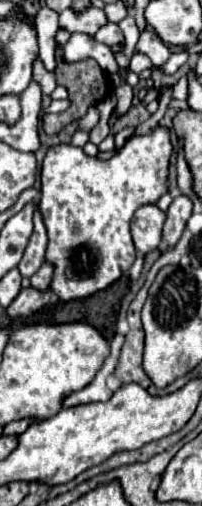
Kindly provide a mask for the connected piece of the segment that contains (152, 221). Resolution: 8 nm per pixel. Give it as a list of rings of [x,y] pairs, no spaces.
[[[146,204],[136,210],[132,222],[132,240],[138,252],[148,254],[162,242],[162,228],[166,222],[166,212],[156,204]]]

